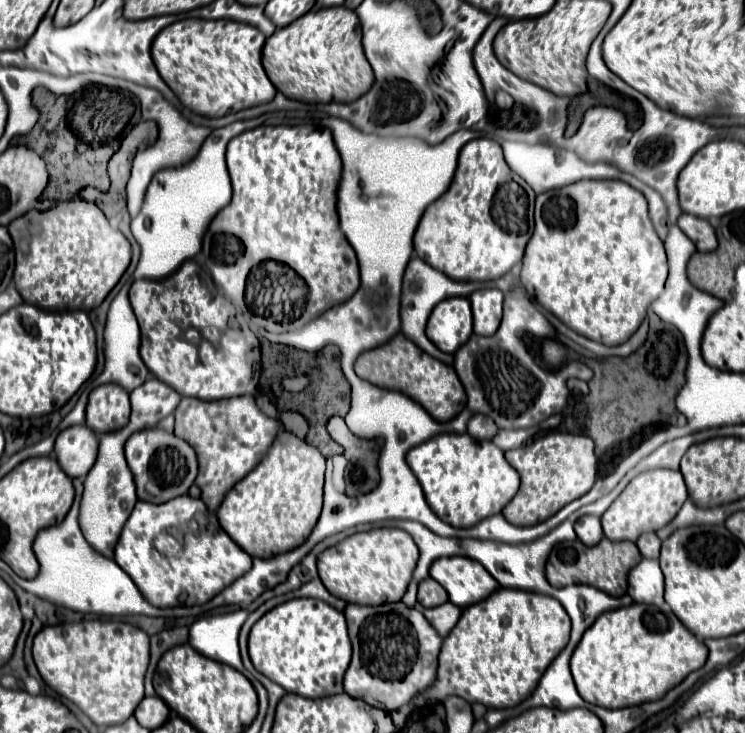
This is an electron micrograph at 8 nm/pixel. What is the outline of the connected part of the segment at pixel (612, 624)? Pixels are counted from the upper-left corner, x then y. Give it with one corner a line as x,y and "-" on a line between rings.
631,604
603,612
583,634
571,656
571,674
585,702
603,708
625,708
663,698
705,662
707,646
679,622
669,606

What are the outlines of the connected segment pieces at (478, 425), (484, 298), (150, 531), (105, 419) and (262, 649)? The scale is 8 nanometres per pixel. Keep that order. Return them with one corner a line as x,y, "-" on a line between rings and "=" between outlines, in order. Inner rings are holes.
473,414
473,418
469,420
467,432
469,436
477,438
477,440
491,440
497,434
497,424
491,418
485,418
483,414
=
483,288
469,296
473,312
473,332
479,336
491,336
501,322
503,294
497,288
=
189,494
163,504
139,500
119,536
115,562
157,608
205,604
251,568
251,556
221,530
207,506
=
103,384
89,394
87,426
95,434
121,430
129,422
129,392
117,384
=
293,598
269,610
249,632
249,656
257,672
287,692
323,698
343,692
343,674
351,662
351,642
345,616
313,598

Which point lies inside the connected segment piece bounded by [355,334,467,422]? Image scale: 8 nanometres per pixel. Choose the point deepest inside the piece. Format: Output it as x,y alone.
399,365

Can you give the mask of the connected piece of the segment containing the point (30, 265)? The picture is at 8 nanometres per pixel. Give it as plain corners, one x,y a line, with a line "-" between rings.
81,198
71,202
61,202
53,210
37,212
31,210
21,218
13,220
9,234
15,242
15,286
25,304
37,306
41,310
93,310
119,282
131,260
131,246
127,238
109,226
105,214
91,202

